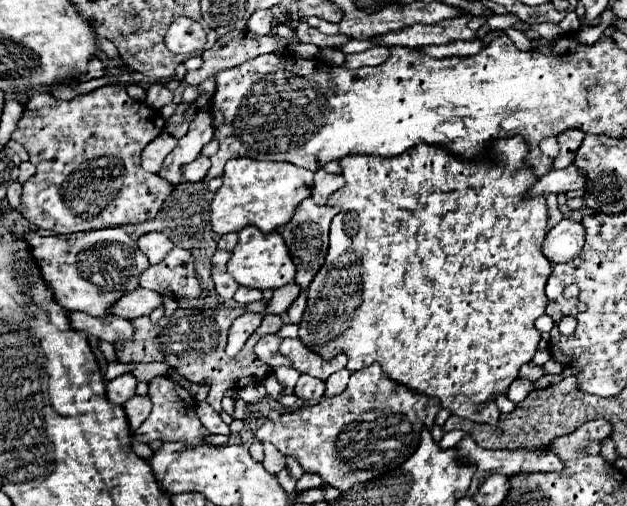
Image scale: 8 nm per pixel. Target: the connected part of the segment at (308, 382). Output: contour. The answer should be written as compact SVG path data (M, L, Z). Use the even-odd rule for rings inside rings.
M301 374L299 382L295 384L295 394L301 396L303 400L321 398L323 392L325 392L325 382L315 376L309 376L309 374Z

